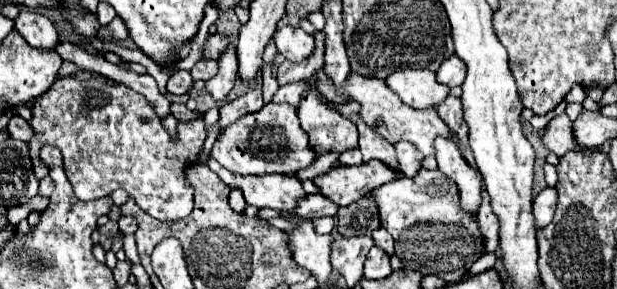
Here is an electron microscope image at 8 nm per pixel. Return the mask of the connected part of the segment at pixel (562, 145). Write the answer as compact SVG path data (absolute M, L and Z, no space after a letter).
M563 113L559 117L555 117L545 129L543 129L543 143L557 155L563 157L569 151L601 151L601 147L595 149L587 149L581 147L575 139L573 139L573 125L571 119Z

